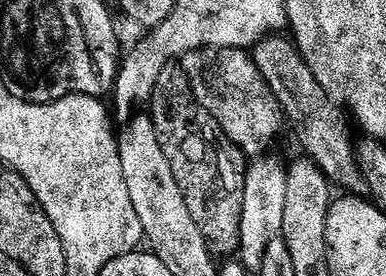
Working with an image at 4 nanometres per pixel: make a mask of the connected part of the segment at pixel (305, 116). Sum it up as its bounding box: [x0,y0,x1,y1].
[253,33,367,196]

